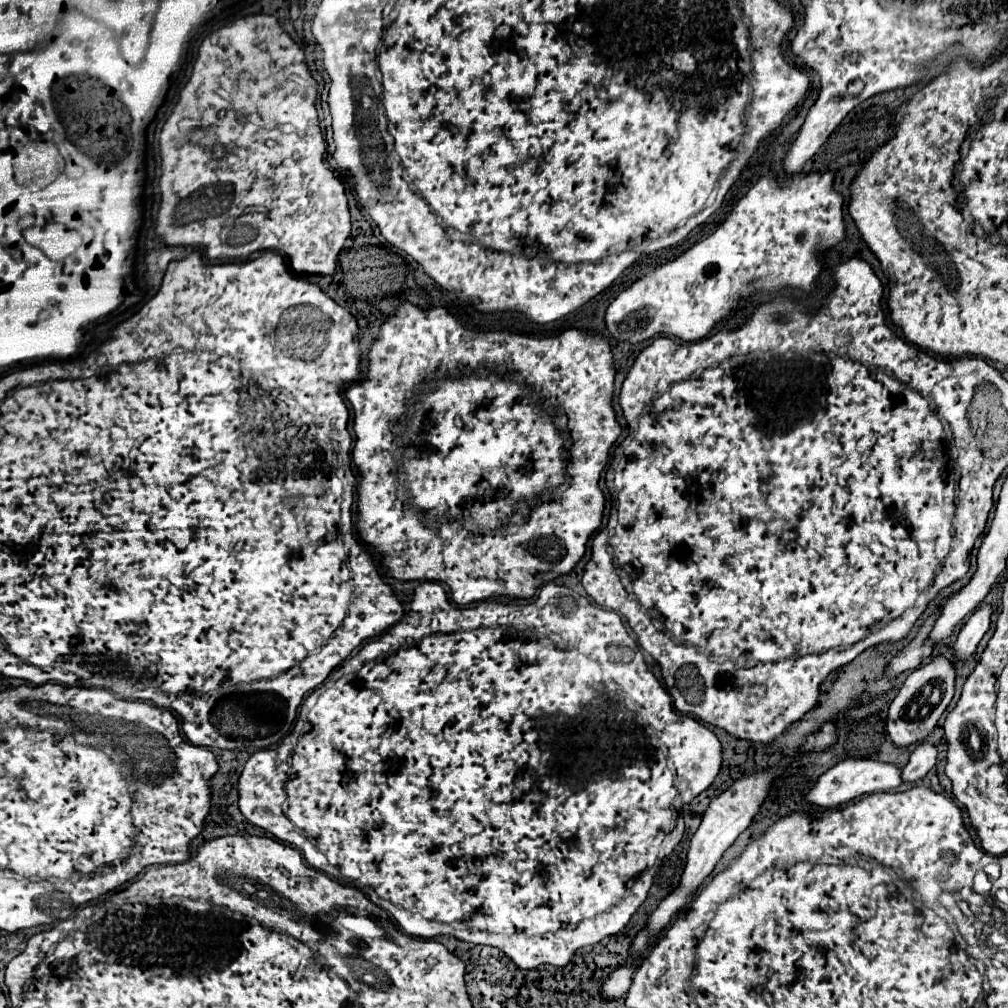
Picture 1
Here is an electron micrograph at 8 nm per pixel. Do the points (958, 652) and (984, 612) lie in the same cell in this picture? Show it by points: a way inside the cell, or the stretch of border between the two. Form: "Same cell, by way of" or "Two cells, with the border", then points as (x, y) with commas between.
Same cell, by way of (964, 642)

